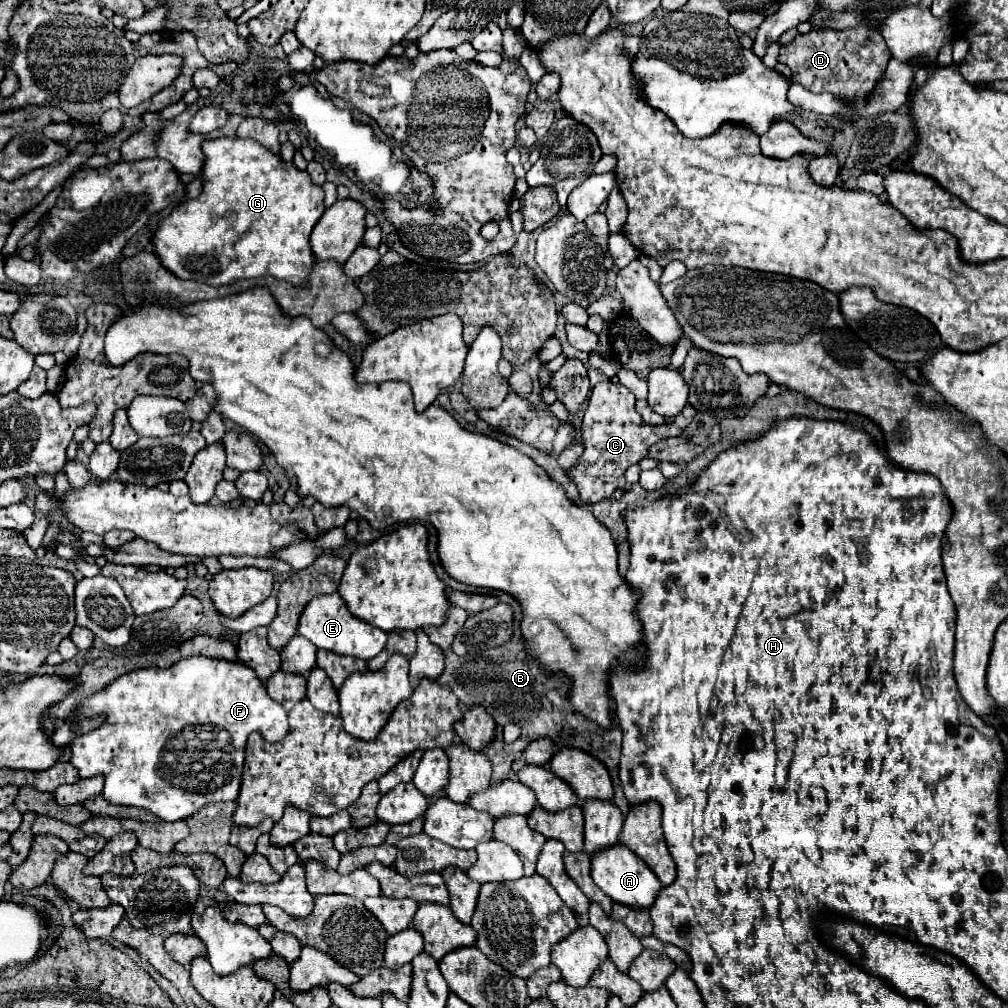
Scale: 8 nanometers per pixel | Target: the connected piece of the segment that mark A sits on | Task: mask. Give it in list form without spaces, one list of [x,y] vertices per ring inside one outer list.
[[[615,843],[615,847],[607,847],[607,851],[599,851],[599,855],[591,855],[591,877],[597,883],[597,887],[601,887],[613,901],[635,909],[641,907],[649,909],[663,887],[659,879],[649,871],[649,867],[623,843]]]

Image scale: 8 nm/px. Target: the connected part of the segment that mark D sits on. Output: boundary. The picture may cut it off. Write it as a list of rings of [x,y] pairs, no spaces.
[[[859,25],[855,29],[813,29],[807,35],[797,35],[789,45],[781,45],[779,61],[789,65],[793,83],[801,83],[811,93],[831,93],[843,101],[843,105],[859,103],[859,109],[873,95],[875,85],[881,81],[891,51],[885,45],[877,27]]]

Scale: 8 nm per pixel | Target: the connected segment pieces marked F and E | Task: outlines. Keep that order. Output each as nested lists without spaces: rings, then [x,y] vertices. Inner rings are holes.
[[[191,655],[173,663],[171,667],[145,667],[121,675],[107,685],[103,691],[85,699],[77,717],[95,717],[107,715],[107,721],[87,733],[75,735],[71,731],[71,721],[67,719],[51,741],[57,747],[71,749],[71,763],[79,769],[81,777],[103,775],[105,789],[103,797],[115,805],[133,805],[151,811],[163,821],[179,821],[191,817],[203,805],[211,801],[233,801],[241,791],[241,773],[245,761],[245,743],[249,733],[259,731],[269,741],[279,741],[287,735],[287,711],[275,703],[261,683],[251,671],[251,667],[239,661],[227,659],[207,659],[203,655]]]
[[[339,593],[319,595],[317,599],[311,599],[311,603],[307,603],[307,607],[303,609],[303,615],[299,617],[297,633],[307,637],[319,649],[327,649],[339,655],[349,655],[349,657],[357,657],[365,661],[375,657],[385,647],[385,641],[387,641],[385,631],[379,631],[377,627],[371,627],[369,623],[355,619],[347,611],[347,603],[343,601]]]

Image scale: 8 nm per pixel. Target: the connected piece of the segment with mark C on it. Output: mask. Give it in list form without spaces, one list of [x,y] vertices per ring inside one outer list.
[[[611,381],[597,383],[591,391],[591,397],[583,415],[583,425],[581,425],[583,455],[577,459],[577,463],[571,469],[567,469],[567,477],[577,485],[581,501],[593,505],[607,499],[619,487],[619,477],[627,471],[627,467],[647,457],[649,447],[655,445],[657,441],[681,435],[693,417],[695,417],[695,409],[687,405],[671,421],[671,425],[669,423],[647,425],[641,419],[641,415],[635,411],[635,395],[631,395],[627,387]]]

